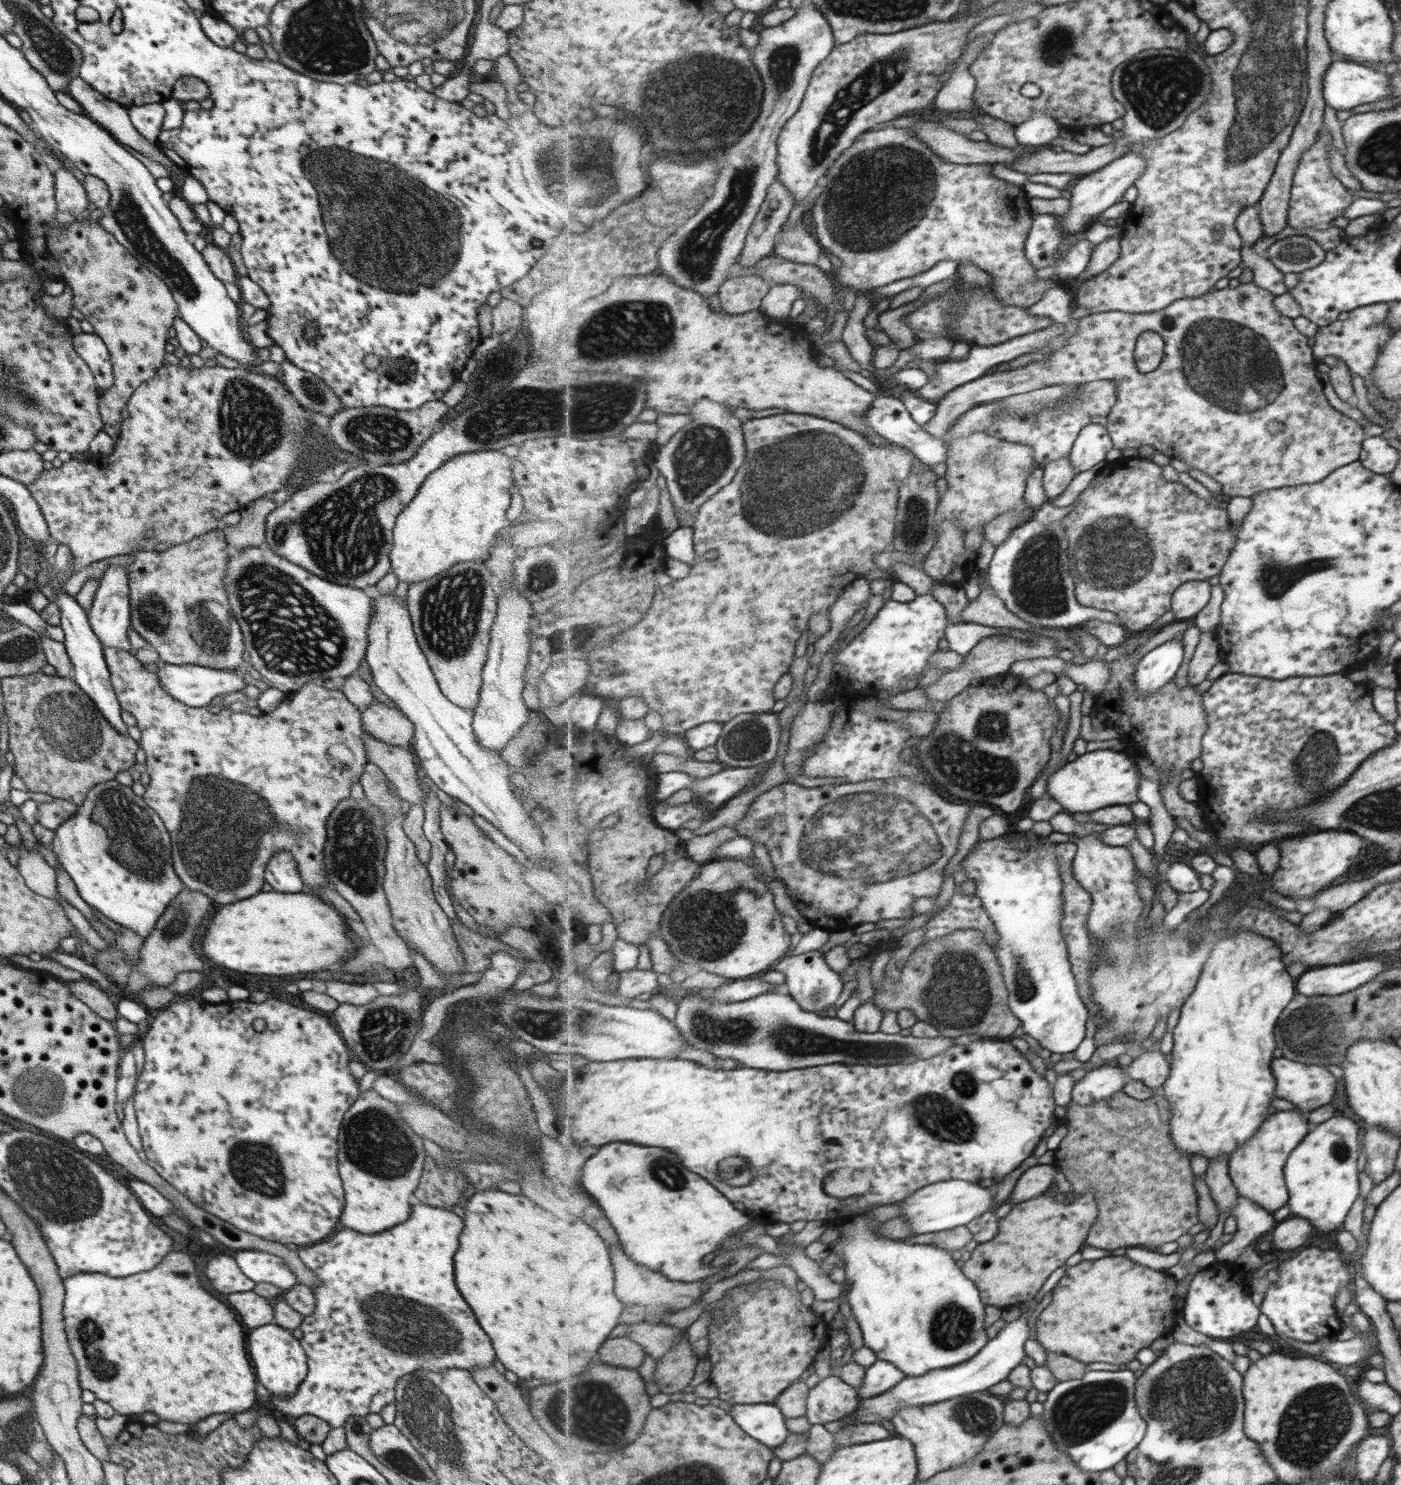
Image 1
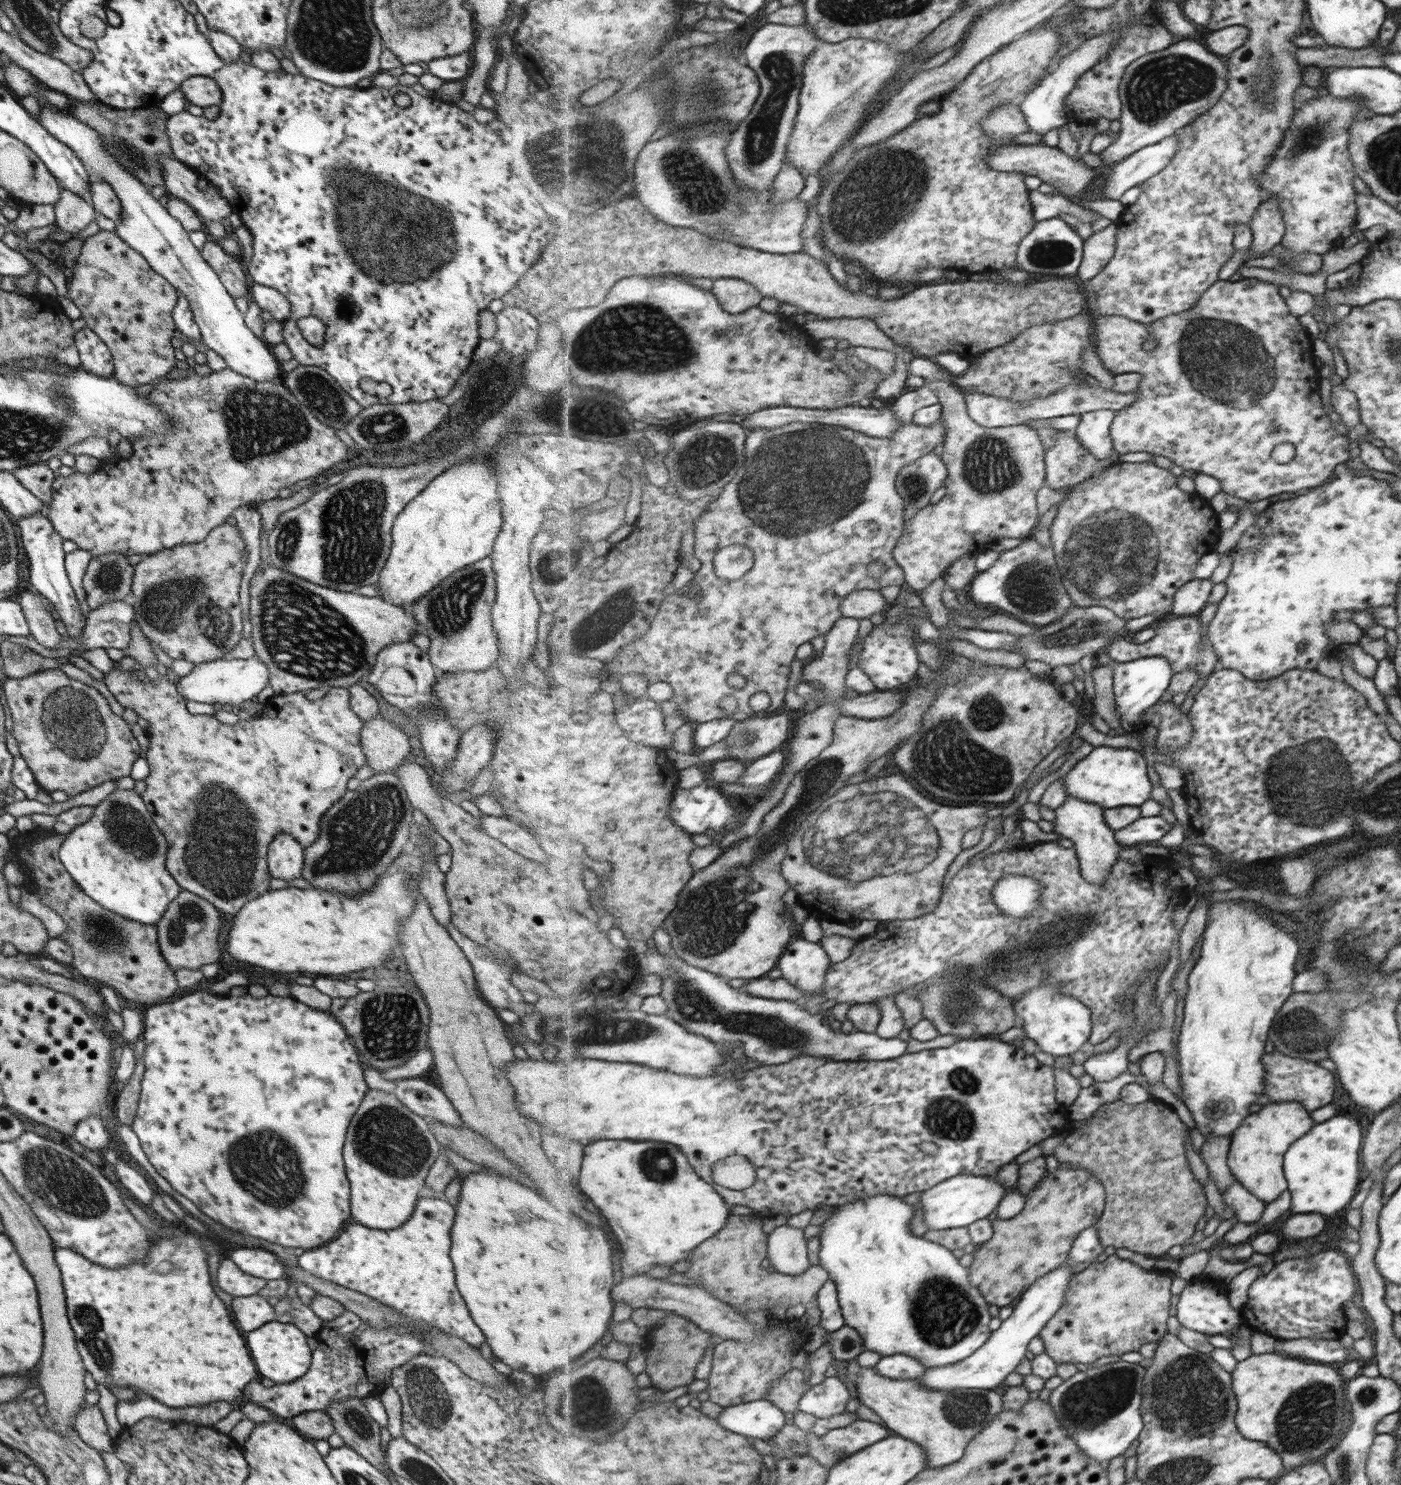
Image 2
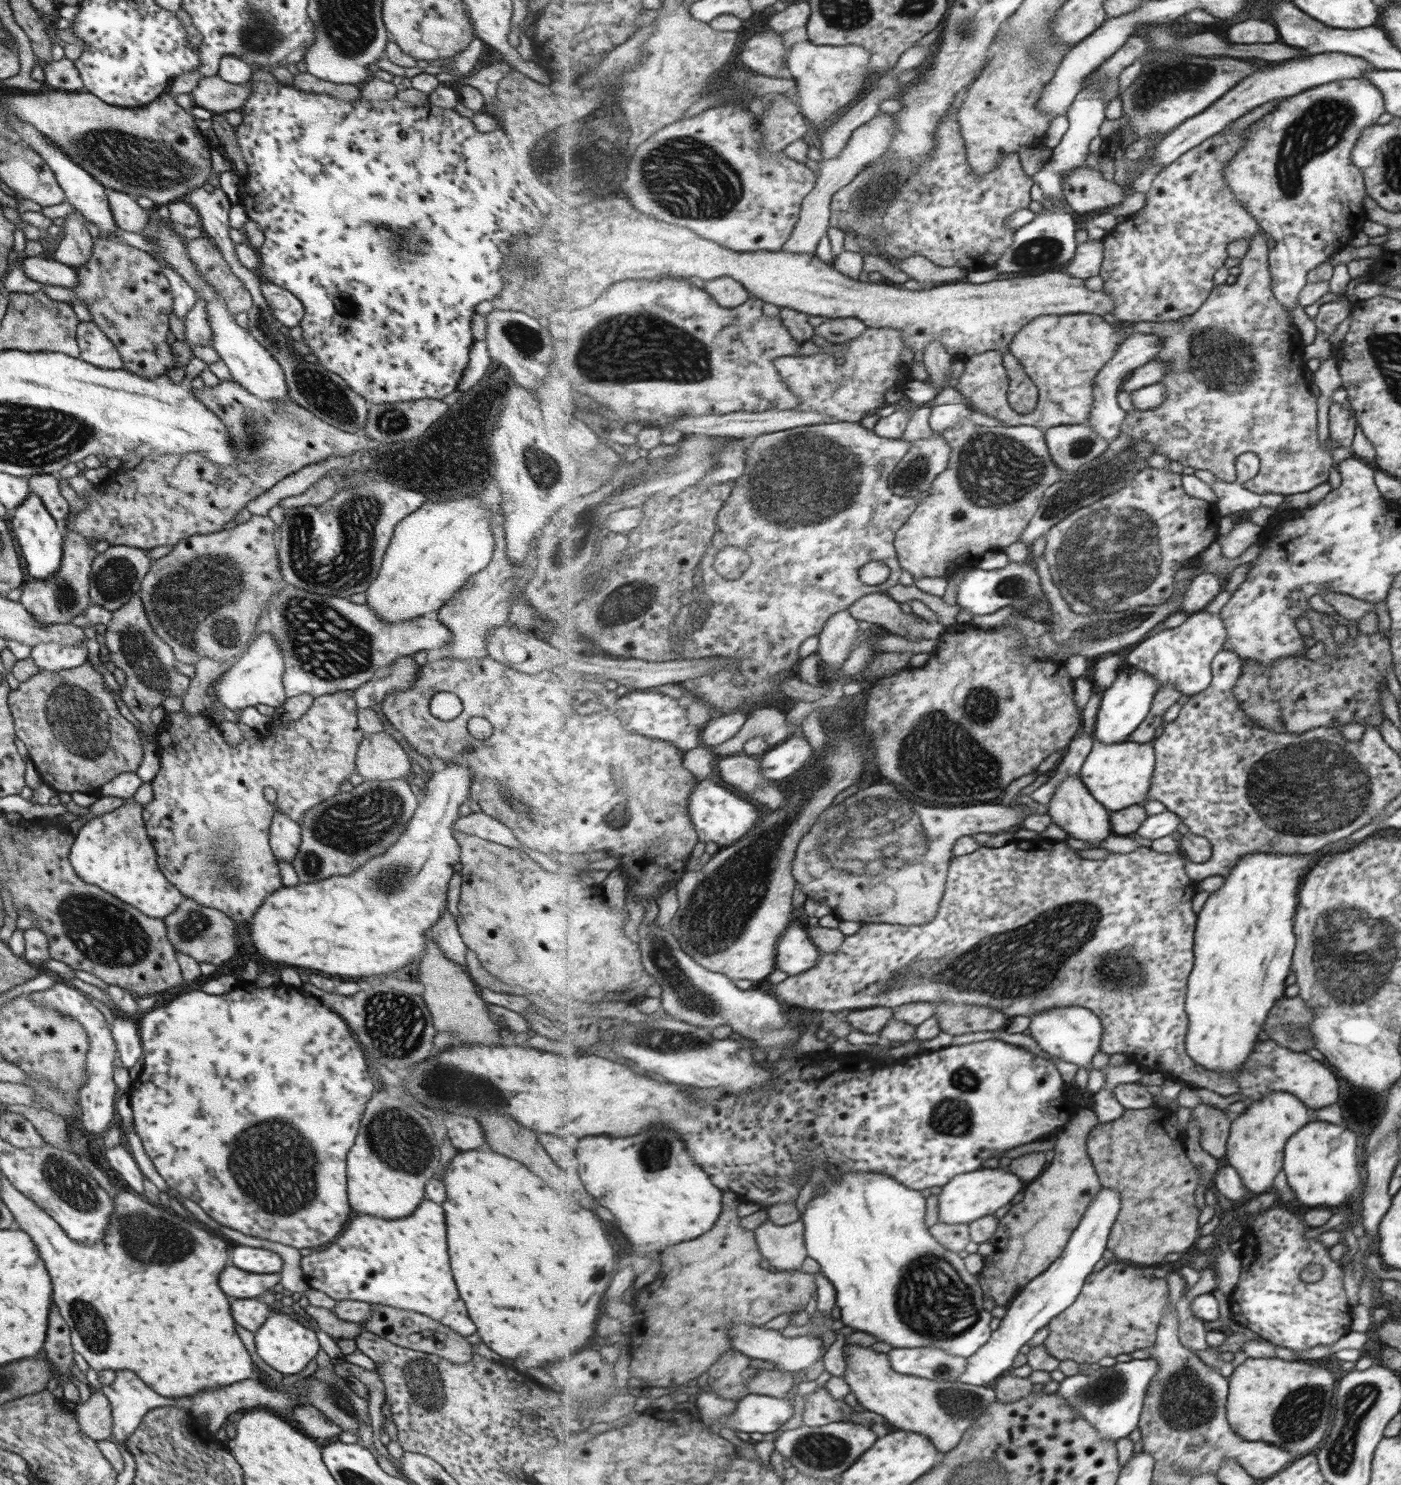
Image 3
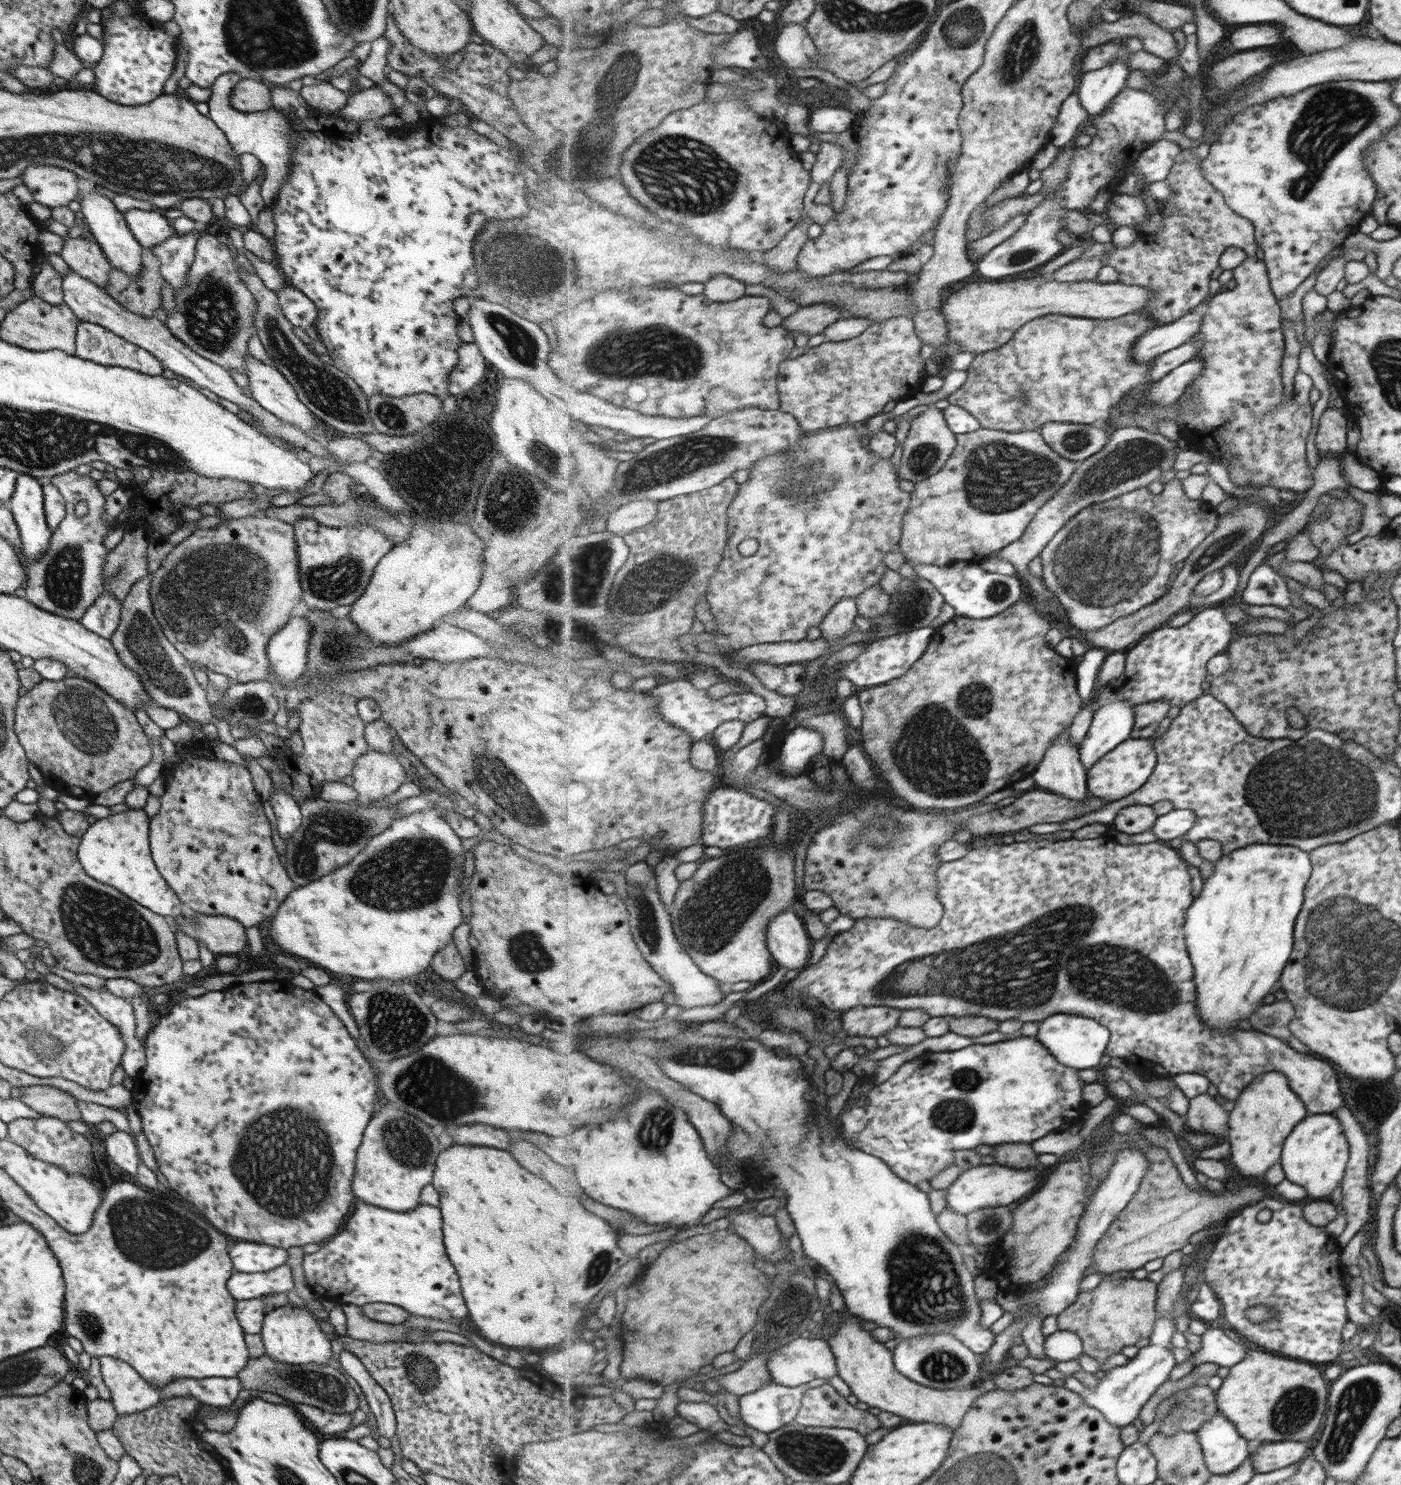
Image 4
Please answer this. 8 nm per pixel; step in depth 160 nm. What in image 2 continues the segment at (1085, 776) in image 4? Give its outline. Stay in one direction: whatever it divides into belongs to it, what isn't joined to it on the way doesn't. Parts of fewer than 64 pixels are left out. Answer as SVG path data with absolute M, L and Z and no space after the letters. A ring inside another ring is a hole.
M1070 795L1067 800L1068 802L1055 810L1056 831L1075 843L1074 847L1079 852L1084 876L1090 882L1105 885L1115 869L1115 864L1120 862L1120 850L1125 846L1117 840L1116 831L1108 824L1105 815L1106 808L1093 802L1084 802L1080 798L1074 798L1074 795Z

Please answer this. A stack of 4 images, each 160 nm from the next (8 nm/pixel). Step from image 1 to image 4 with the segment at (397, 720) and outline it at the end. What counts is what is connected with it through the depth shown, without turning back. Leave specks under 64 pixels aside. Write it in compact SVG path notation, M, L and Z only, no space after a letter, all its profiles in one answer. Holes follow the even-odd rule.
M369 749L366 754L356 760L351 774L354 778L352 788L362 797L369 798L369 800L379 800L379 798L394 794L402 786L406 773L404 766L398 762L398 755L395 756L392 752L378 752Z

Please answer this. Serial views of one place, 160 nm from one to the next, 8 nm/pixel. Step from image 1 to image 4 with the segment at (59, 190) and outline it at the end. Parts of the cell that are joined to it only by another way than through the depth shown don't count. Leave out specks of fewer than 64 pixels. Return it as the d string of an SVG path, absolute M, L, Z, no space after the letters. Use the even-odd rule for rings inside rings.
M90 237L69 238L59 254L76 274L104 289L111 273L110 264L100 246Z

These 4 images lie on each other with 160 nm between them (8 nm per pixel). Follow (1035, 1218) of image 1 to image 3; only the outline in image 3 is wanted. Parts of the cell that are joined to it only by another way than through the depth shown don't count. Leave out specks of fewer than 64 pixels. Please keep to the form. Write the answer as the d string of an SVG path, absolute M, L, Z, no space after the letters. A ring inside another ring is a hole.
M1094 1108L1080 1109L1059 1133L1054 1157L1043 1176L1024 1191L1022 1202L1001 1219L995 1239L990 1240L995 1252L984 1258L984 1269L978 1274L985 1294L996 1304L1009 1307L1025 1286L1063 1256L1090 1206L1105 1190L1102 1176L1089 1153L1089 1136L1101 1123Z

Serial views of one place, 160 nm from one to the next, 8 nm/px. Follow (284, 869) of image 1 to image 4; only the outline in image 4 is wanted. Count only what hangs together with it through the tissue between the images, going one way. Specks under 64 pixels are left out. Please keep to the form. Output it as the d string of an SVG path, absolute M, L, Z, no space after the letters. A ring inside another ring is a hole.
M274 791L269 800L277 818L277 831L285 842L302 824L302 811L297 800L286 791Z

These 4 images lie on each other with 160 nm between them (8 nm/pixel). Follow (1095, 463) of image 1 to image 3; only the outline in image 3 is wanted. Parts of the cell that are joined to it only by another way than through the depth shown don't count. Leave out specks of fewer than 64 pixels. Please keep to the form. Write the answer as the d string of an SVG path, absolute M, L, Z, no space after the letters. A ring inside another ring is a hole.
M1152 331L1148 333L1136 333L1128 337L1126 342L1122 344L1119 354L1116 355L1109 365L1104 368L1103 372L1097 378L1096 404L1095 410L1091 414L1091 420L1088 425L1093 426L1104 438L1113 443L1123 432L1123 424L1128 418L1129 412L1124 410L1118 402L1118 394L1123 390L1123 385L1135 370L1146 366L1150 362L1158 359L1158 355L1162 353L1162 346L1165 346L1165 338L1162 335L1154 334Z

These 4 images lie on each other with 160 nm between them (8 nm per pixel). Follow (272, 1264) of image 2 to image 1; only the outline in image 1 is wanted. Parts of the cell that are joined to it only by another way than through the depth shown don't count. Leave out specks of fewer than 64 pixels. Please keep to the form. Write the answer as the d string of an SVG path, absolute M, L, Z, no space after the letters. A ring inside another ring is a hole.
M242 1250L234 1256L240 1270L255 1283L275 1284L283 1289L290 1289L297 1284L293 1272L275 1254L256 1250Z

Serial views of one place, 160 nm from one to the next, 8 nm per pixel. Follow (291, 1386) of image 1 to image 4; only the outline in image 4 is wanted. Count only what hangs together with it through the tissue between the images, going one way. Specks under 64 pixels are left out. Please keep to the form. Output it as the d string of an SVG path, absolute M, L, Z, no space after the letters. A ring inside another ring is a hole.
M292 1305L276 1306L266 1311L259 1333L266 1349L265 1354L284 1364L326 1365L332 1358L332 1365L338 1366L337 1357L332 1350L331 1337L320 1329L320 1325L312 1318L308 1309Z

